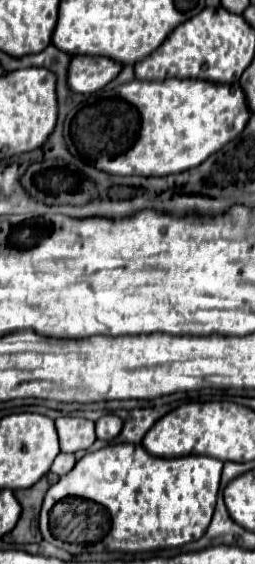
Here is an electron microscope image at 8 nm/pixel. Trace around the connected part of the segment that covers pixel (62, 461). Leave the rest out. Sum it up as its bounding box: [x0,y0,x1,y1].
[52,454,76,476]

